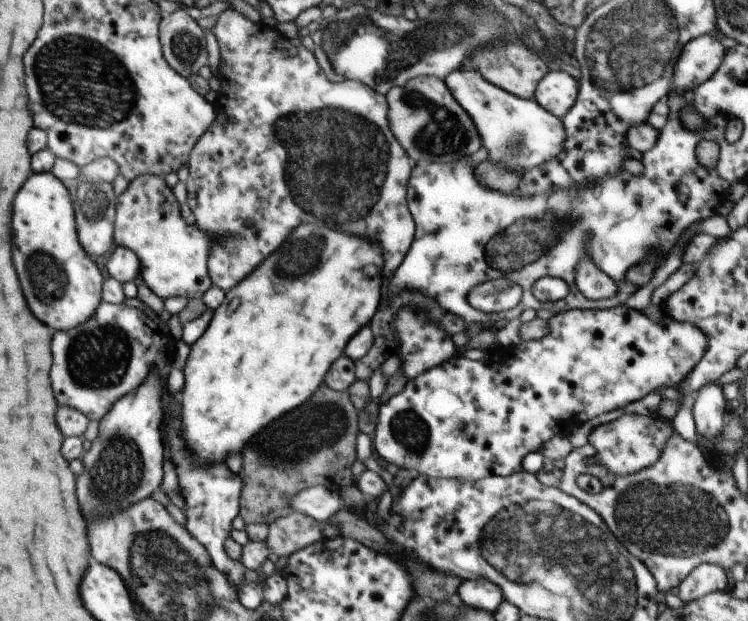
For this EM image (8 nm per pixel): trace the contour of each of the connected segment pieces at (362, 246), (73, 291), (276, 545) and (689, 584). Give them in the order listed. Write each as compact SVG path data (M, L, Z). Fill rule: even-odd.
M302 222L300 226L296 226L296 230L292 230L292 234L288 234L288 238L280 244L280 248L276 248L258 268L252 271L252 274L248 274L244 281L226 291L226 298L213 311L208 329L195 344L190 345L190 355L184 366L184 386L178 397L180 416L182 416L182 422L180 422L182 432L184 432L188 446L192 446L192 450L196 450L196 454L194 454L196 462L204 462L204 464L218 462L220 464L220 462L225 462L229 454L241 454L240 448L244 446L244 442L248 442L248 438L252 438L252 434L258 434L268 422L272 422L278 416L304 404L318 391L320 384L324 383L324 376L330 370L332 362L344 355L342 352L344 352L348 340L362 326L366 326L372 316L375 316L380 305L380 298L382 298L383 280L381 278L384 278L384 276L380 276L382 266L384 266L384 258L382 258L382 250L380 250L378 242L334 230L322 222L316 222L316 224Z
M51 172L32 174L16 194L12 208L14 266L32 314L54 330L76 329L99 309L104 278L78 241L66 186Z
M293 512L268 525L265 543L273 554L280 557L291 556L323 539L323 527L323 524L309 515Z
M703 563L680 582L678 597L684 602L698 600L712 592L725 592L732 585L729 575L716 564Z

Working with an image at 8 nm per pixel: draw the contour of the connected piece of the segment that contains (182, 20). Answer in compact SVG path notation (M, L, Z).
M176 10L162 18L159 38L164 58L184 78L199 74L200 68L208 65L205 30L186 10Z

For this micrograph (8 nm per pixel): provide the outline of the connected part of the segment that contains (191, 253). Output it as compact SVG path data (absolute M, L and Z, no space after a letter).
M158 175L130 181L128 189L118 198L116 246L124 246L138 256L139 280L163 300L171 297L203 298L213 286L207 268L212 238L194 223L188 224L180 210L173 190L165 178Z

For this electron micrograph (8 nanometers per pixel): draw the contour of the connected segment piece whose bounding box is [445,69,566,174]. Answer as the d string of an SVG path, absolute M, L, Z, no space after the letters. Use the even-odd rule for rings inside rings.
M454 70L445 79L445 84L478 128L482 146L488 150L490 162L524 174L534 166L554 161L562 152L566 138L562 121L544 110L534 98L513 96L482 78L476 70Z

